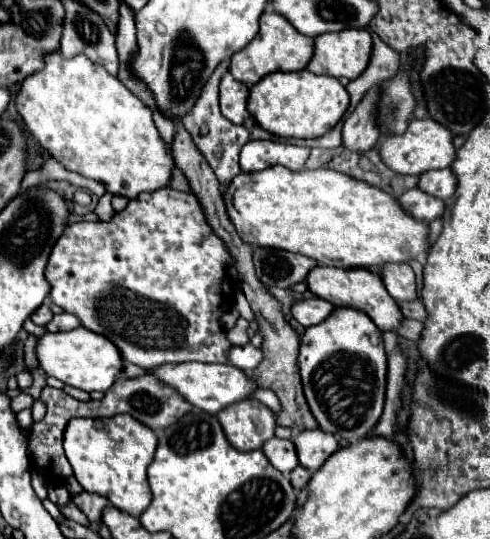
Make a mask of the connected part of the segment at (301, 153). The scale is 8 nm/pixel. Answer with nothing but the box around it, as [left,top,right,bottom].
[240,141,308,173]

